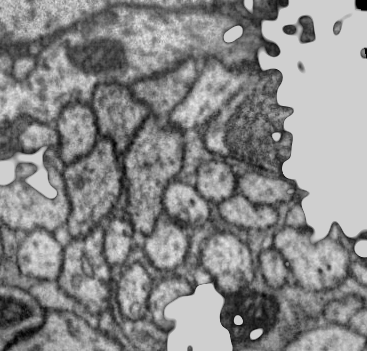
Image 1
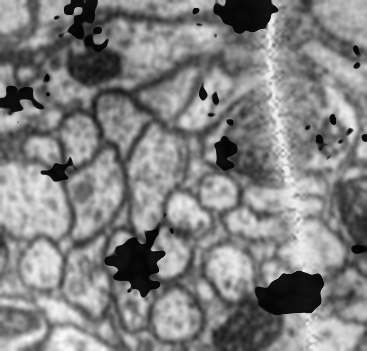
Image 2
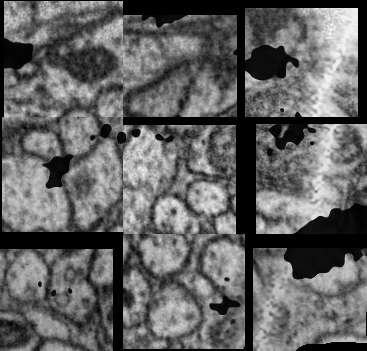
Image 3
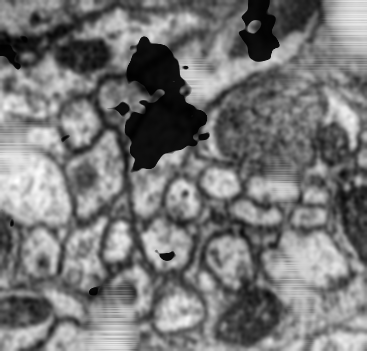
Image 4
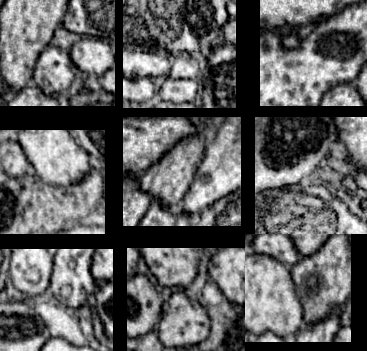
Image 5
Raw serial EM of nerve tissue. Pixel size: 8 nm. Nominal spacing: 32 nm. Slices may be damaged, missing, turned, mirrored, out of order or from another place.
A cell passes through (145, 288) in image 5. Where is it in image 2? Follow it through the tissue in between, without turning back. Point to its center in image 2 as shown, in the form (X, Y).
(135, 300)

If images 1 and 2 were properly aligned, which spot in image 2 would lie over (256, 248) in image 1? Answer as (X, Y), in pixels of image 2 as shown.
(258, 258)

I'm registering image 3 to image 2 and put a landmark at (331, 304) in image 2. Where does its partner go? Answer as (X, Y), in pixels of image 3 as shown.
(344, 319)

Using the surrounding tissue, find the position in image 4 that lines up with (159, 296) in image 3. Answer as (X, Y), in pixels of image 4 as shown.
(161, 291)

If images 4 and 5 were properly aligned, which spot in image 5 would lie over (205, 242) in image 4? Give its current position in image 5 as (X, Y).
(209, 255)

